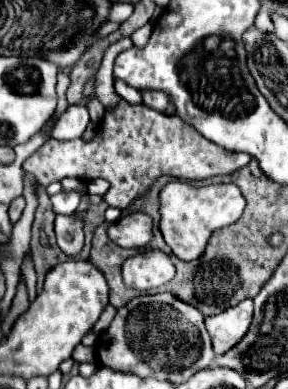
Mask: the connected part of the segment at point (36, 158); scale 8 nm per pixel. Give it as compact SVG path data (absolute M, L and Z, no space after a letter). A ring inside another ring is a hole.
M121 101L113 111L105 113L101 121L101 131L93 141L85 143L83 139L59 141L49 139L43 147L39 147L25 163L23 169L31 173L41 187L47 187L53 181L61 181L65 177L75 177L81 181L93 181L103 177L111 183L107 193L109 205L117 209L127 209L135 199L143 197L157 177L171 175L177 179L209 179L215 175L227 175L245 167L251 161L247 153L225 151L223 147L201 137L193 127L185 125L177 115L163 115L147 105L129 105ZM133 145L139 147L139 153L133 151Z

